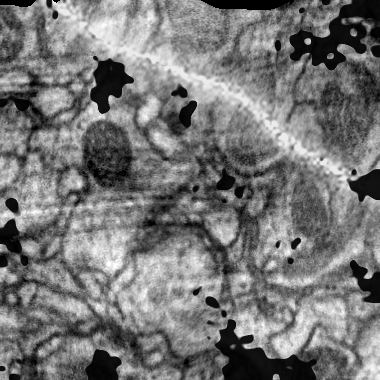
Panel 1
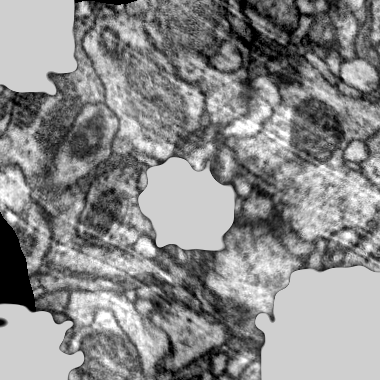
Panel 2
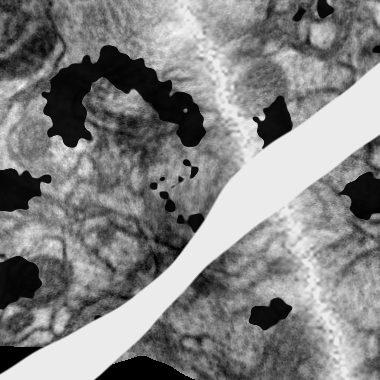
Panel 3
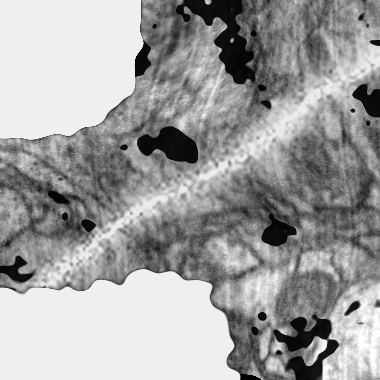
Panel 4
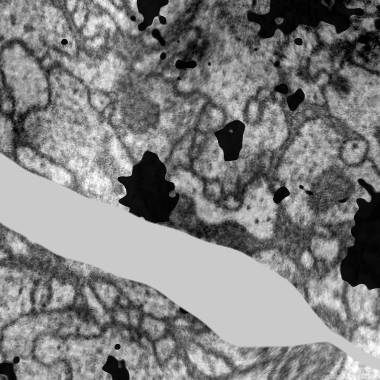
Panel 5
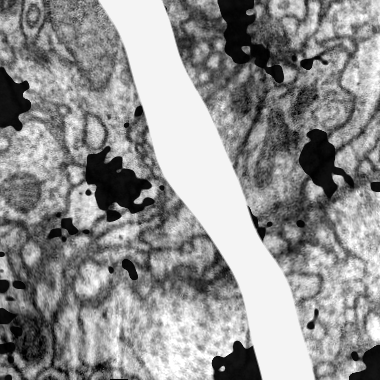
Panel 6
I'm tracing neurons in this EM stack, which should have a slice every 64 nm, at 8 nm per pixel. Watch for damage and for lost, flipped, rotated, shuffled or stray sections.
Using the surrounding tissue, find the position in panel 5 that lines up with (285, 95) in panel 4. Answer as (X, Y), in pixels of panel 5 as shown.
(313, 121)

